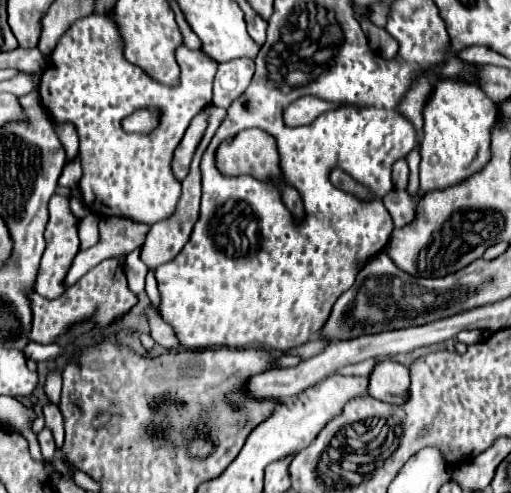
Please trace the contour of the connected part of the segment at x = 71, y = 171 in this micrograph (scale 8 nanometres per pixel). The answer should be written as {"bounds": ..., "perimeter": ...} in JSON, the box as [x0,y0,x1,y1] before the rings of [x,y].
{"bounds":[59,157,81,189],"perimeter":[[[77,157],[75,161],[71,161],[63,167],[63,173],[59,177],[59,185],[75,189],[79,185],[79,179],[81,179],[81,163],[79,163],[79,157]]]}

